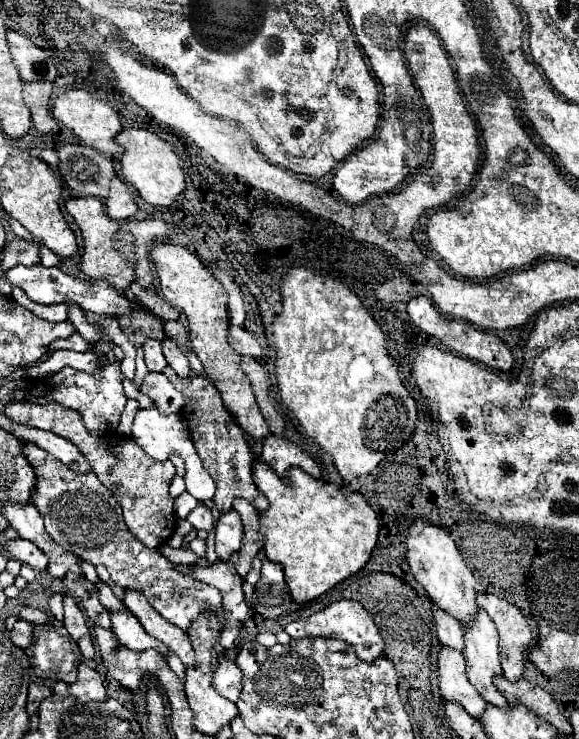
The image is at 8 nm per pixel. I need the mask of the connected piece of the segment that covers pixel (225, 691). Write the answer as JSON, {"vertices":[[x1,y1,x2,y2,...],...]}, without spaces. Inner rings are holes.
{"vertices":[[225,656,219,658,219,666,215,670,215,676,213,676,213,688,227,700,235,702,241,694,241,670,237,668,235,662,227,660]]}

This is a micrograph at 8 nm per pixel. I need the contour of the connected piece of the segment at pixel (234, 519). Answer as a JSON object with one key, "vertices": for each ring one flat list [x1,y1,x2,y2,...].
{"vertices":[[229,510,219,516,217,520,217,534,215,534,215,550,221,560,229,560,233,552,237,552,243,544,243,524,235,510]]}

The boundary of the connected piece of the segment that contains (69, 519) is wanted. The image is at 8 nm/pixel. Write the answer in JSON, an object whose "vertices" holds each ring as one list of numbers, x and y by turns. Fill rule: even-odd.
{"vertices":[[27,442,23,448,27,460,37,472,33,504,45,518,45,528,57,544,93,566,103,564,115,584,141,592,165,620,185,632,201,612,215,612,219,616,225,614,217,588,199,582,191,572,179,572,161,552,157,554,157,550,145,548,145,544,129,532,121,506,93,471,75,474,57,458,37,448,37,444]]}

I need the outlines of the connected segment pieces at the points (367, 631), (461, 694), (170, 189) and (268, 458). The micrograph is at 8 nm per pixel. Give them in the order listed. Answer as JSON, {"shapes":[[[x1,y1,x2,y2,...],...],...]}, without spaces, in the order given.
{"shapes":[[[341,600,341,602,333,602,329,604,323,612,319,614,313,614,309,618,303,618,303,620,297,620,297,622,289,622,285,626,285,632,291,636,291,638,317,638,317,636,325,636,325,638,339,638,339,640,345,640,349,642,353,648,355,648,355,654,357,658,361,658,363,662,373,662,377,658,383,656,383,650,385,650,385,642,383,642,383,636,381,632,375,628,371,616,367,614,367,610,357,602,357,600]],[[441,646,437,653,438,683,445,700,457,702,473,718,481,718,487,702,477,694,465,676,465,658,453,648]],[[125,128,117,134,117,144,125,148,125,154,121,156,125,182,133,186,139,198,149,202,151,206,171,206,175,198,185,190,185,172,181,170,179,158,173,152,171,144,143,128]],[[269,434,263,440,261,456,263,456,265,464,281,476,283,476,285,470,289,470,293,466,299,466,303,472,307,472,313,478,319,478,319,474,321,474,321,468,317,466,317,462,311,456,307,456,293,442,285,440,285,438,279,438,279,436,273,436,273,434]]]}

